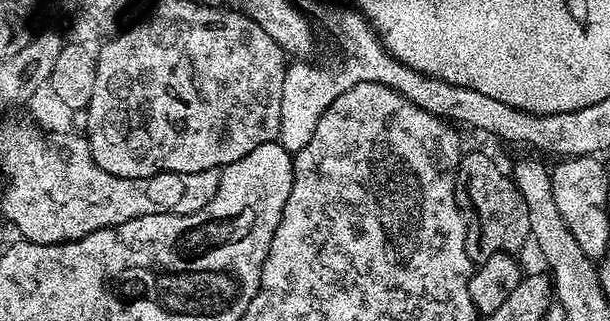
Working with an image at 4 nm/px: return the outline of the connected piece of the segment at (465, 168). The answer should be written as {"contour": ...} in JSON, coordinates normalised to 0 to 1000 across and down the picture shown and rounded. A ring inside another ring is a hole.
{"contour":[[[779,467],[754,489],[746,545],[746,620],[766,688],[766,782],[780,819],[820,785],[844,785],[849,766],[867,754],[867,648],[861,648],[843,551],[833,533],[830,542],[802,483]]]}

